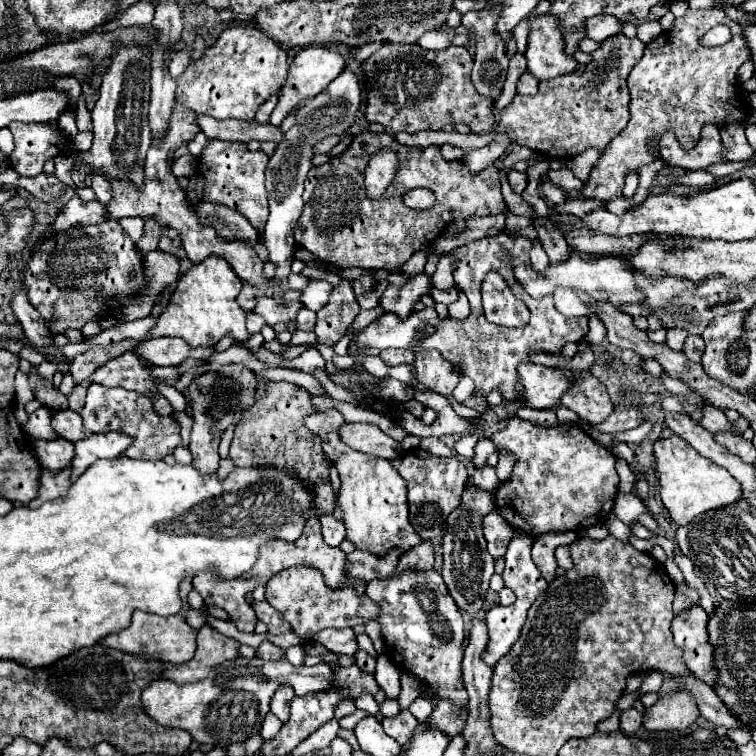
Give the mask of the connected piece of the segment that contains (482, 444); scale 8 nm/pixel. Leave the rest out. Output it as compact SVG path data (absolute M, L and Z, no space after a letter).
M481 439L479 443L477 443L477 447L475 447L475 459L473 459L473 463L477 465L477 467L483 467L485 463L487 463L487 457L491 455L491 453L495 453L497 449L495 449L495 443L491 443L491 439Z

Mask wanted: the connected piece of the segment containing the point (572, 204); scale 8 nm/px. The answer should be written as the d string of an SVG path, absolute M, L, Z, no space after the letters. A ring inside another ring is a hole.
M569 199L565 205L557 205L555 209L563 211L563 213L577 215L577 217L583 217L583 215L589 215L591 211L595 211L595 209L601 209L601 207L605 207L605 203L599 203L599 201L573 201L573 199Z

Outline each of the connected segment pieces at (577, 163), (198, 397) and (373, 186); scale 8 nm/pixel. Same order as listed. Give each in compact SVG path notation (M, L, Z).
M588 148L583 153L571 158L566 162L566 166L573 172L573 174L580 180L586 181L589 173L601 153L596 148Z
M229 365L221 367L219 371L207 371L191 381L189 395L193 407L193 431L189 449L193 453L193 467L197 467L201 475L215 473L219 467L219 441L211 437L211 429L217 427L219 431L223 431L229 425L239 423L243 411L255 403L255 387L259 385L259 381L261 377L243 365Z
M379 149L365 167L365 193L371 201L379 199L399 171L399 159L391 149Z

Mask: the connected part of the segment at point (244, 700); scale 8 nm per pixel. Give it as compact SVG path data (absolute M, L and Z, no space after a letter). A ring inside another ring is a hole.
M259 657L227 661L211 671L211 675L197 683L177 685L173 681L157 679L141 693L143 711L163 727L177 727L187 731L197 743L211 747L229 747L245 741L261 731L263 717L269 713L269 701L279 687L293 687L295 696L304 697L335 687L333 669L325 663L315 667L295 667L287 659L263 661Z

